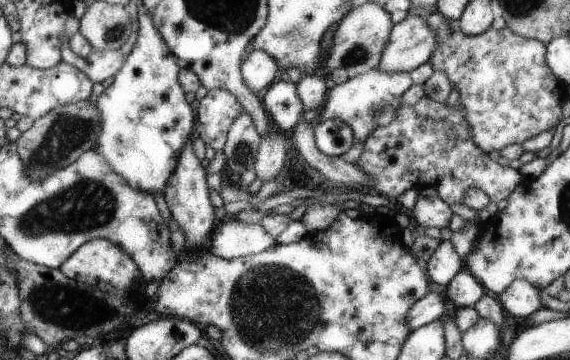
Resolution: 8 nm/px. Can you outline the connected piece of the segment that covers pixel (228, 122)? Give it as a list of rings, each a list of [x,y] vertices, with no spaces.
[[[211,89],[199,101],[197,110],[199,138],[207,147],[222,151],[234,120],[242,113],[242,103],[229,90]]]

